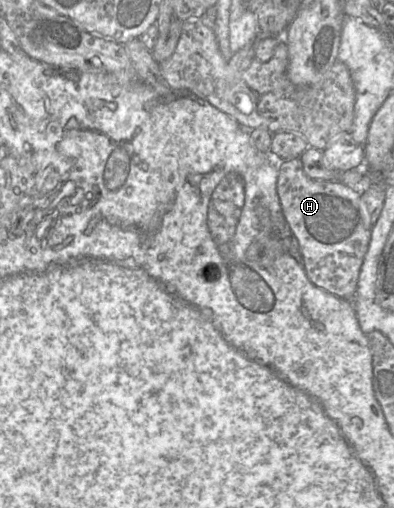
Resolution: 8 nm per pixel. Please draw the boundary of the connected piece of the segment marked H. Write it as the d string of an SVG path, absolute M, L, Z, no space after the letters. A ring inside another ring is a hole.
M300 157L286 160L279 166L277 194L284 217L299 244L310 281L335 296L352 299L371 239L362 194L337 180L309 178Z

